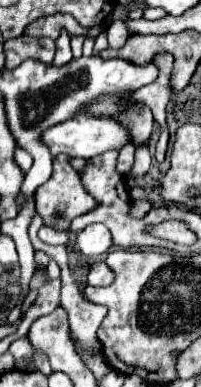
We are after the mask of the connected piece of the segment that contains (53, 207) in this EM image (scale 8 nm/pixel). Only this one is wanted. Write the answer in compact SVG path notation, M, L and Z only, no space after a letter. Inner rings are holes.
M55 157L51 179L45 183L45 187L37 189L37 213L41 215L43 223L49 227L55 223L69 227L75 217L89 213L95 207L97 201L81 185L79 173L69 165L69 157ZM55 211L61 213L59 219L55 217Z

